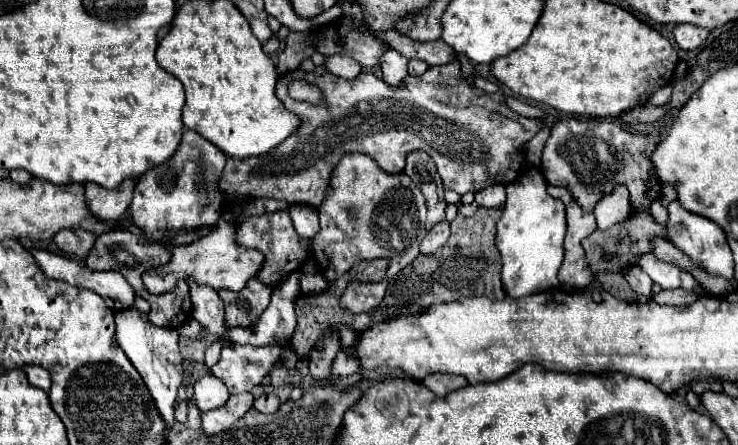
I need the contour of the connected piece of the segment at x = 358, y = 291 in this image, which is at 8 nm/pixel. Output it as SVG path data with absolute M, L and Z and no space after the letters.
M387 279L381 283L371 283L371 285L359 285L359 283L349 283L345 293L343 293L343 307L353 311L353 313L363 313L373 307L377 307L387 291Z

